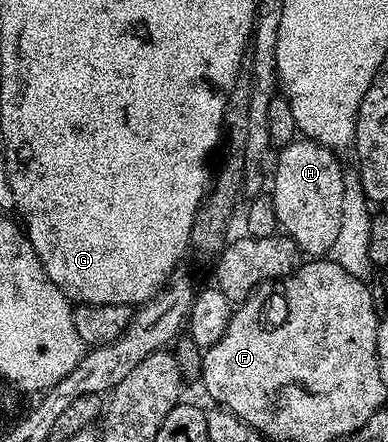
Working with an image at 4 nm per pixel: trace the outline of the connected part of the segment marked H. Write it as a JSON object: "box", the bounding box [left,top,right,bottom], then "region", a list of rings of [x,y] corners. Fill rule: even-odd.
{"box":[272,140,344,256],"region":[[[295,140],[281,147],[272,193],[279,227],[306,256],[326,256],[340,231],[344,185],[337,156],[327,146]]]}

